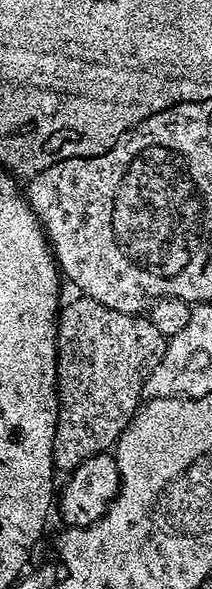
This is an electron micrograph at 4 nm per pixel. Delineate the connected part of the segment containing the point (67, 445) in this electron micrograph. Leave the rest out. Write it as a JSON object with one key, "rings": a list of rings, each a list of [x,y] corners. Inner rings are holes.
{"rings":[[[75,297],[63,304],[56,320],[56,393],[60,397],[58,421],[52,442],[52,466],[70,473],[90,457],[105,454],[119,439],[142,403],[144,382],[152,367],[162,361],[166,337],[154,329],[151,318],[106,309],[98,301]]]}

